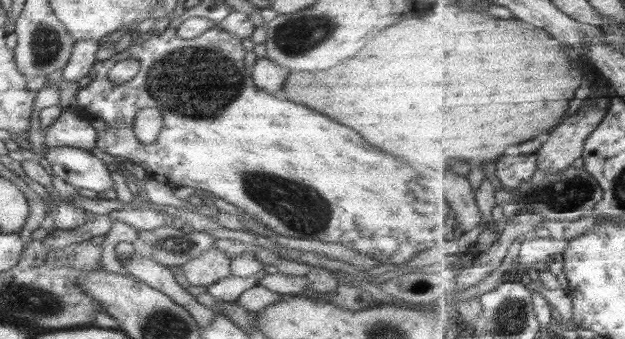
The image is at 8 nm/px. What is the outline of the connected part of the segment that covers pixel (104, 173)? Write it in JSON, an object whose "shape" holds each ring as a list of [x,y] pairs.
{"shape":[[[48,148],[43,157],[52,172],[74,188],[94,191],[98,195],[114,190],[110,172],[106,165],[90,151],[79,148]]]}

